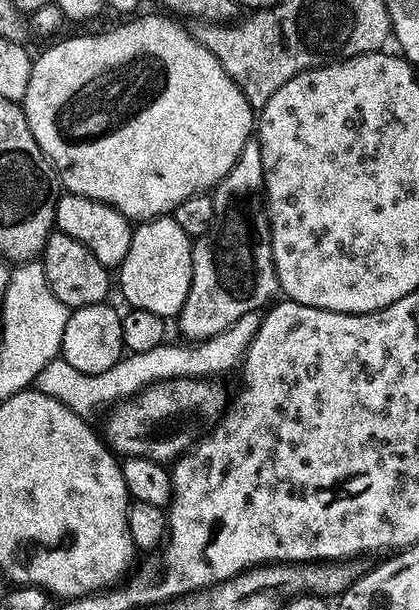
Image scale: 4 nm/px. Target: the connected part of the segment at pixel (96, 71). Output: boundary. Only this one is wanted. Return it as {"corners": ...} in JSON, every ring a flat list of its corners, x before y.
{"corners":[[134,17,129,24,109,31,107,34,91,34,79,38,71,38,49,47,40,57,33,58,32,80,28,92,23,100,23,109,31,132,39,144,39,148,49,161,53,163,58,179,68,193,94,198,114,206,117,211,130,220,148,220,172,215,173,209,183,200,196,194,212,191,220,182,229,175,231,168,239,160,243,148,251,140,255,130,255,110,249,105,244,90,240,90,235,80,219,64,219,60,203,44,194,40,188,29,180,26,180,21,172,17,151,18]]}

